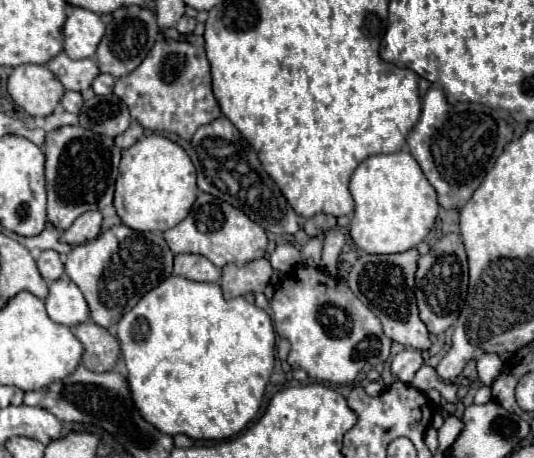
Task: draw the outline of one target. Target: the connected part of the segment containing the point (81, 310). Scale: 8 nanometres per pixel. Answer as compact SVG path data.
M66 275L48 285L48 297L44 299L44 303L50 319L68 327L84 323L90 315L82 291Z

